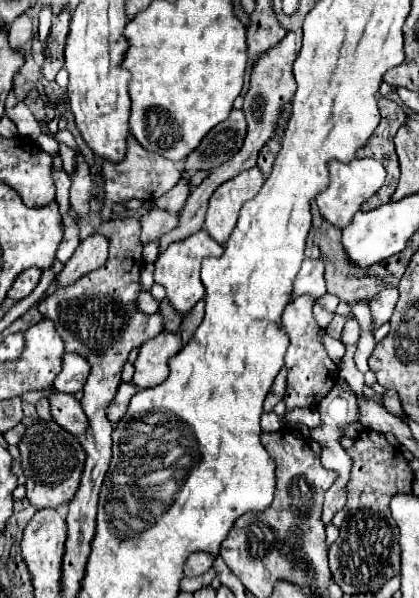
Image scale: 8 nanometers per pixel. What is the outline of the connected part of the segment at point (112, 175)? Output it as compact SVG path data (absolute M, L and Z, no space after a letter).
M133 136L127 140L127 156L123 162L113 164L113 162L103 162L103 182L105 182L105 208L111 212L111 206L129 198L139 198L139 200L157 200L165 192L169 192L177 182L181 174L179 168L171 162L165 160L157 154L151 154L145 150Z

